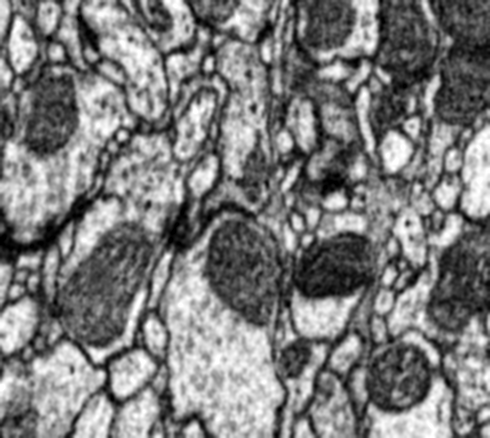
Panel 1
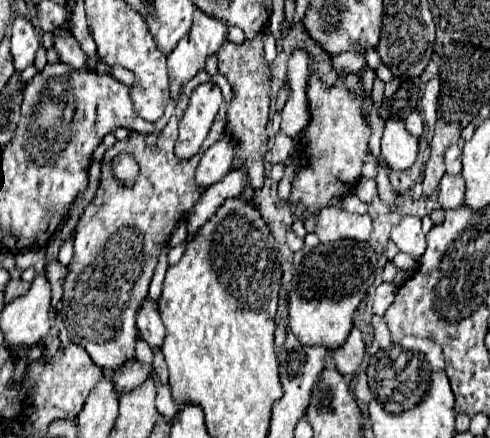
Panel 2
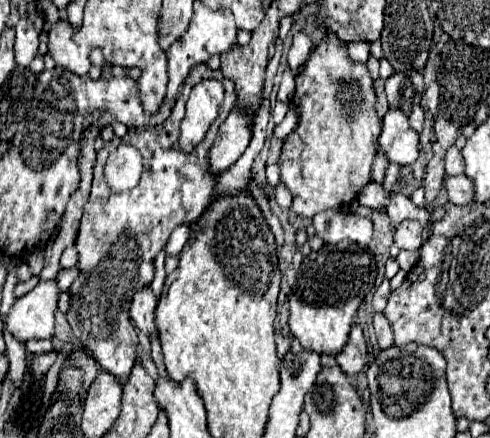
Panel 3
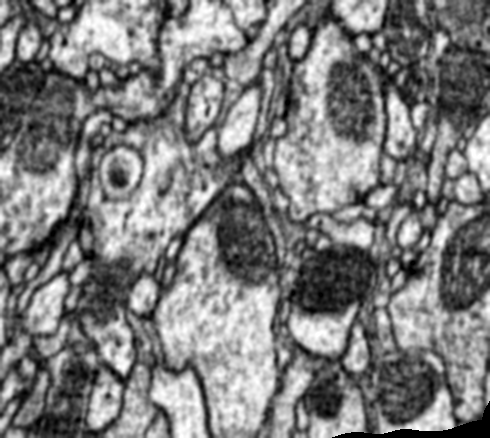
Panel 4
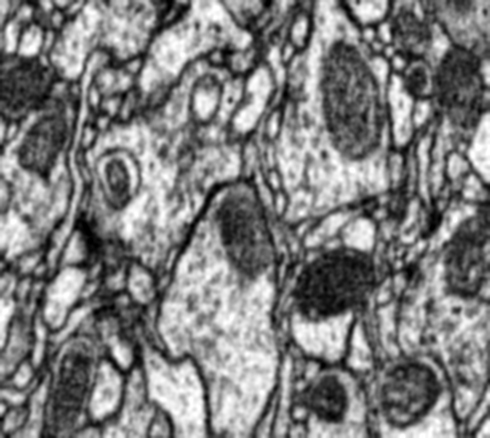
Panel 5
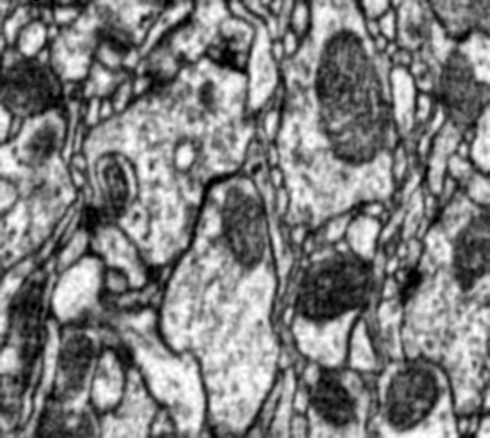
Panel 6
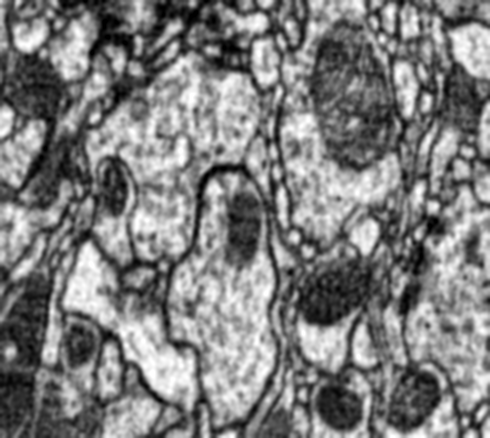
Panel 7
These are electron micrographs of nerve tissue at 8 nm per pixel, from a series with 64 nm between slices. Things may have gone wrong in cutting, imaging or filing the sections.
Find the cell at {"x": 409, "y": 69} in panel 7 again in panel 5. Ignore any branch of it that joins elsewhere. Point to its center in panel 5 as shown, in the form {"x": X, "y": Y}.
{"x": 402, "y": 101}

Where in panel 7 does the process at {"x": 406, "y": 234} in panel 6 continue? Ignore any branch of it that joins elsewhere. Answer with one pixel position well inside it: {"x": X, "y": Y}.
{"x": 418, "y": 193}

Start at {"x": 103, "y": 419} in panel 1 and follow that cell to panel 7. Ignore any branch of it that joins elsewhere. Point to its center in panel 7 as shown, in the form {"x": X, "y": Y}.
{"x": 110, "y": 370}

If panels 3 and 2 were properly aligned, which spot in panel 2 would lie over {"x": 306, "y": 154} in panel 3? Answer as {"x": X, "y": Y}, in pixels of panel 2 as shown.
{"x": 306, "y": 154}

